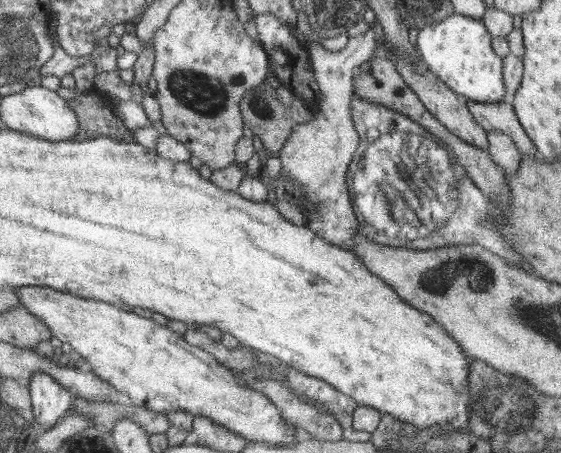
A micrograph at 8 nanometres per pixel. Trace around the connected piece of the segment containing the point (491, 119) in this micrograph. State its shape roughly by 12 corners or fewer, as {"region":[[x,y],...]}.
{"region":[[466,99],[485,132],[504,132],[520,156],[536,156],[512,105]]}

